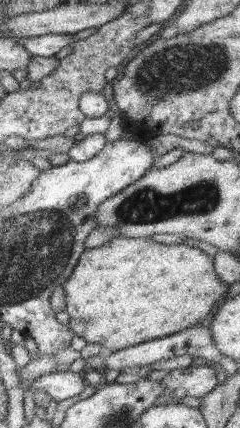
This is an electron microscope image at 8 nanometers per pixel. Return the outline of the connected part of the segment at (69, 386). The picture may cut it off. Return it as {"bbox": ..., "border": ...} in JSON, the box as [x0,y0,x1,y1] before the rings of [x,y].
{"bbox":[25,370,87,403],"border":[[[71,370],[54,372],[36,378],[25,390],[25,395],[34,396],[36,392],[43,390],[43,392],[52,395],[52,399],[58,403],[61,400],[77,396],[87,385],[86,379],[79,373],[74,373]]]}

